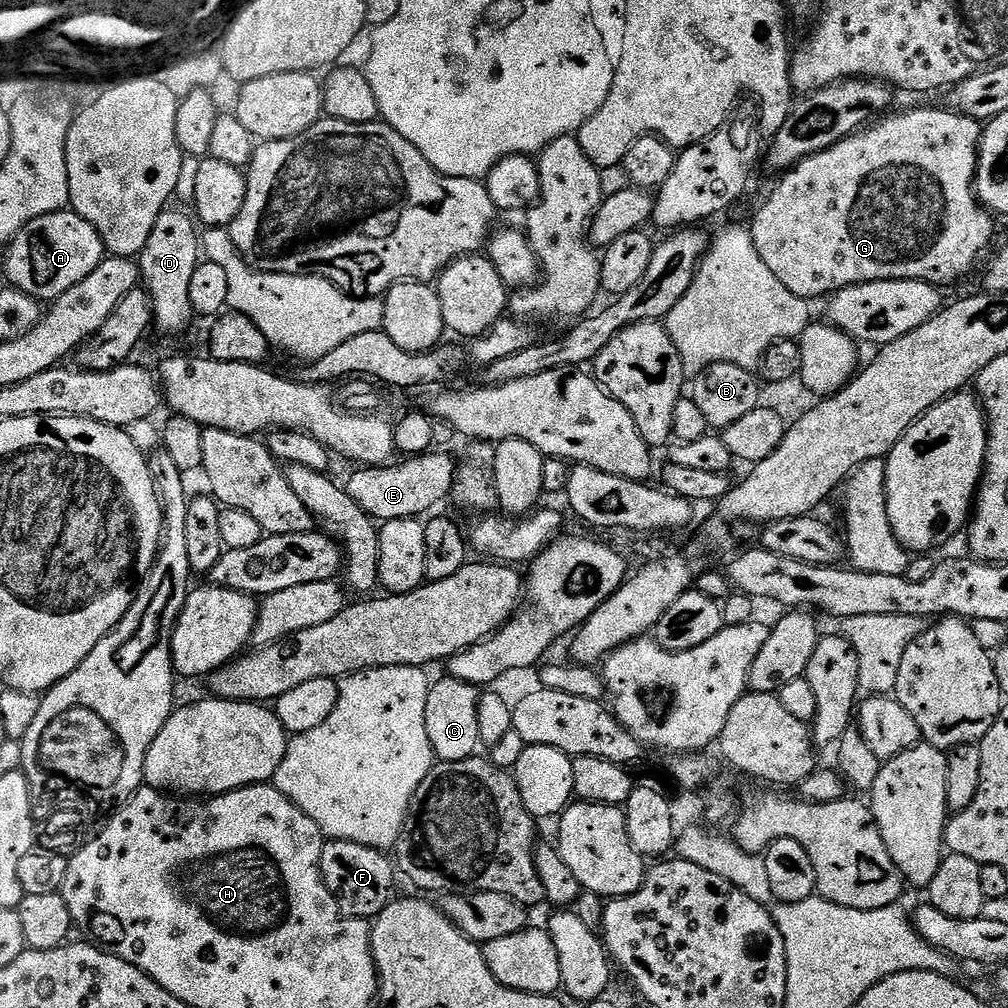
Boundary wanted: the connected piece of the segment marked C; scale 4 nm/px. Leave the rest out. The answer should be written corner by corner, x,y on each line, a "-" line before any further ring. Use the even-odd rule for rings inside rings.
443,678
431,685
426,698
426,734
430,734
430,746
435,759
453,764
459,760
470,760
481,747
479,736
479,702
481,689
475,684
461,680

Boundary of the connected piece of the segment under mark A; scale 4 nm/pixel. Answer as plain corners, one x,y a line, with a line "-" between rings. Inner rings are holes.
65,210
34,218
34,222
30,222
14,237
6,249
6,255
8,257
4,260
4,272
8,275
7,283
11,287
18,288
41,302
55,302
59,296
66,294
66,290
70,290
70,286
94,274
94,270
106,259
106,249
98,230
94,230
94,226
86,222
86,218
82,218
77,212

